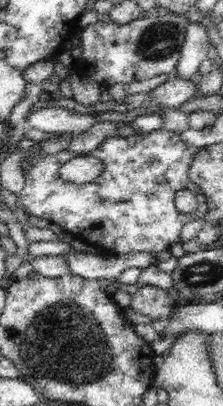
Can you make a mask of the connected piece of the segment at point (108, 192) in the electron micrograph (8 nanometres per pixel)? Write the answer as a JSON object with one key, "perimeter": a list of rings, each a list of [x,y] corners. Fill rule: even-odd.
{"perimeter":[[[164,128],[140,133],[140,137],[107,137],[96,149],[87,154],[102,161],[104,171],[96,181],[83,185],[66,183],[59,175],[60,167],[66,161],[70,161],[68,150],[58,155],[48,155],[44,159],[36,159],[24,170],[26,184],[19,194],[21,210],[55,223],[72,234],[84,247],[99,250],[107,256],[128,253],[149,253],[157,256],[164,250],[170,250],[172,243],[180,241],[180,231],[186,223],[202,219],[207,212],[205,196],[187,177],[194,155],[188,151],[188,143],[180,141],[180,138],[178,132],[167,131]],[[184,189],[190,189],[198,197],[198,209],[194,213],[183,214],[176,209],[176,193]]]}

